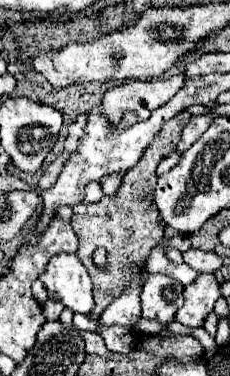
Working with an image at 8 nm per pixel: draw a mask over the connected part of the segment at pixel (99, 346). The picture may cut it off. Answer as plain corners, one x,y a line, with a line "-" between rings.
83,331
82,335
86,353
96,354
104,359
108,358
110,351
108,351
103,338
98,333

